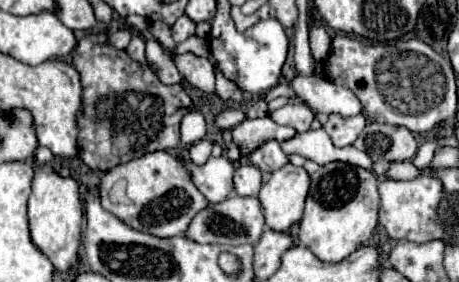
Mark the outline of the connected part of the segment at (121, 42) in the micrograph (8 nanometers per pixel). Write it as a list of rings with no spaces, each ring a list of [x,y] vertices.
[[[122,29],[109,36],[109,43],[115,48],[123,50],[131,41],[133,34],[130,29]]]

